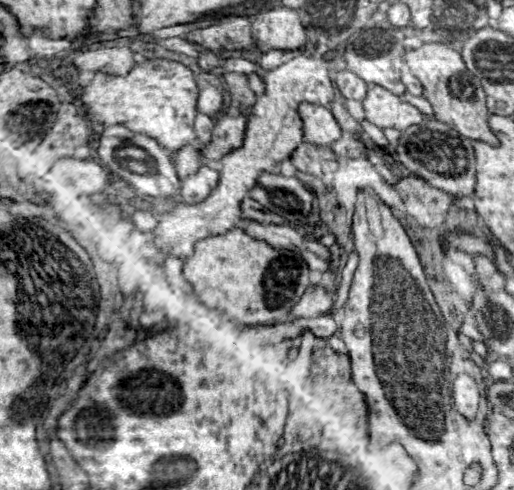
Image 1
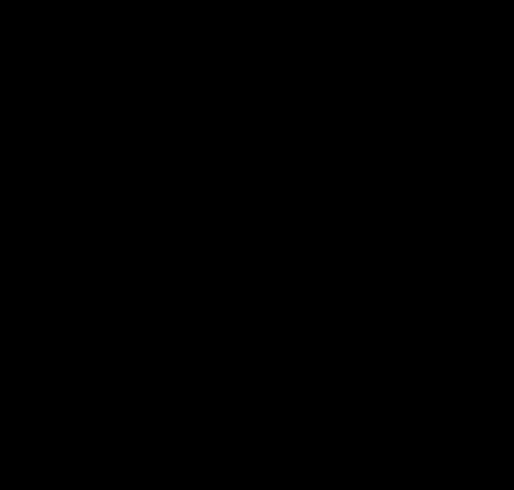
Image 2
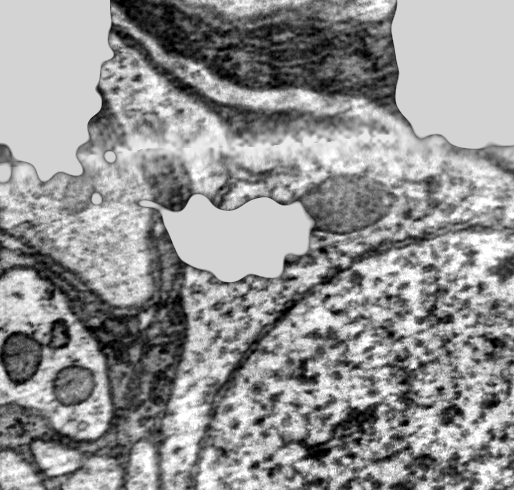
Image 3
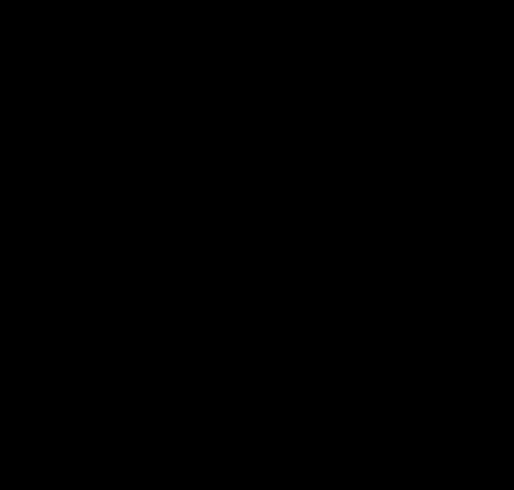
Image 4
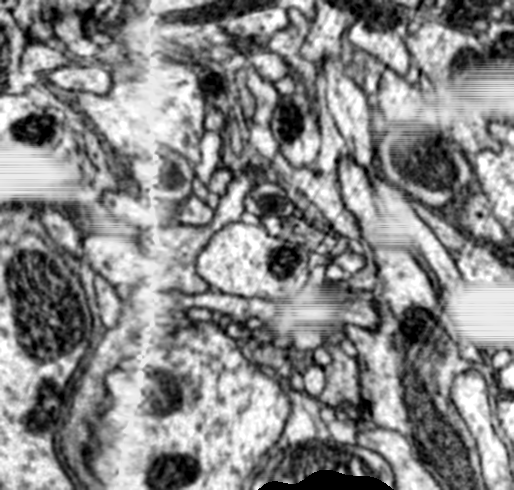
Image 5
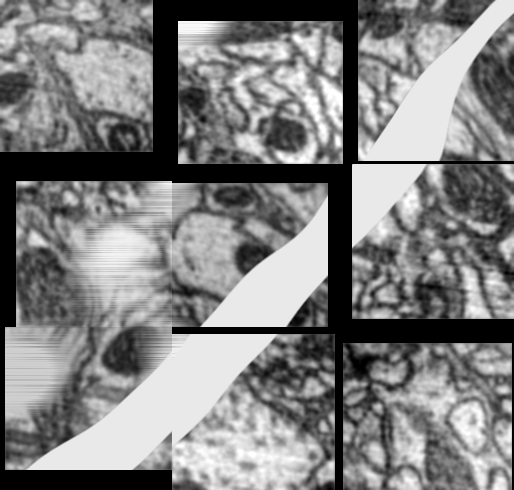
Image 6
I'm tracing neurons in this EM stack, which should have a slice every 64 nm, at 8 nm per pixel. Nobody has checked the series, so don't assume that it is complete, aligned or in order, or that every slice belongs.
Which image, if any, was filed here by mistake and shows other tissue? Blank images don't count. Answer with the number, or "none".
3

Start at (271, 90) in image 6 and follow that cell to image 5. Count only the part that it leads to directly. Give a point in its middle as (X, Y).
(273, 68)

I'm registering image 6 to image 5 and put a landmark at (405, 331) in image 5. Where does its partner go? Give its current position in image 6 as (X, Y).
(415, 373)

